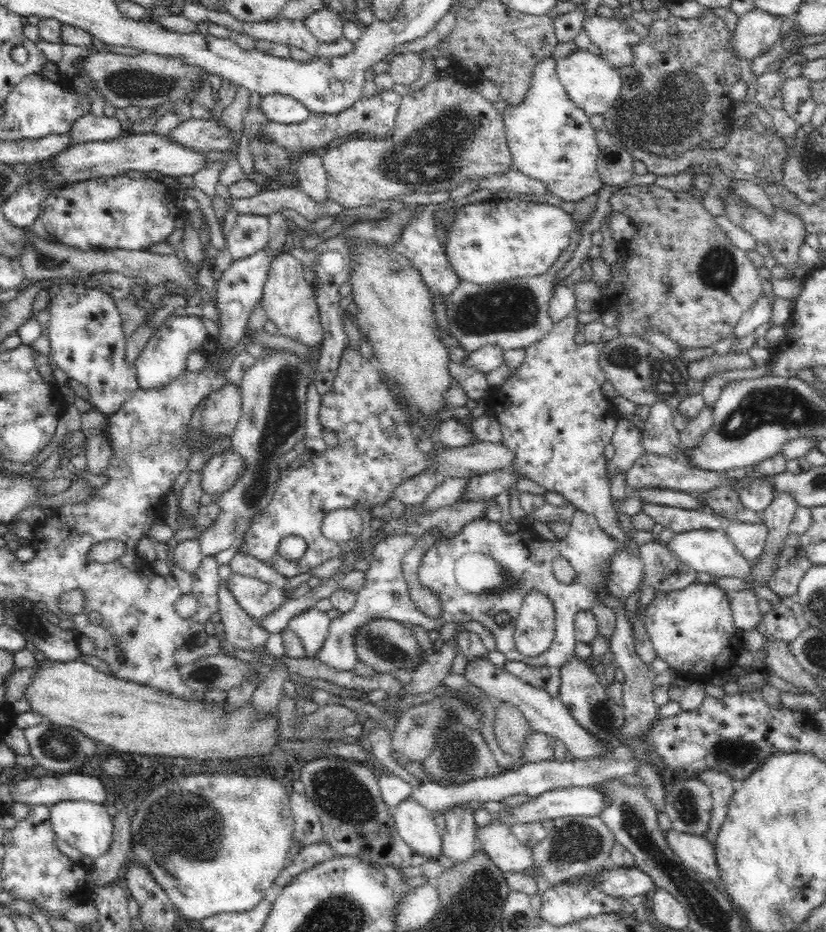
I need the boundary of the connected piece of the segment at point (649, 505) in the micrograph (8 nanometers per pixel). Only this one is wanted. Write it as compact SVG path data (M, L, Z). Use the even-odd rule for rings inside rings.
M646 499L641 500L640 512L650 515L656 523L663 524L666 529L678 533L700 529L722 529L724 520L712 513L710 509L684 510L656 504Z

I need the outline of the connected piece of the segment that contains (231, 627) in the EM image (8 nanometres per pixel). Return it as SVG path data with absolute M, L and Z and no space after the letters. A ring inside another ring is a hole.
M227 581L220 582L218 598L218 612L222 617L221 622L224 623L225 638L230 645L247 651L264 648L271 632L264 629L256 620L249 618L248 614L240 608L227 588Z

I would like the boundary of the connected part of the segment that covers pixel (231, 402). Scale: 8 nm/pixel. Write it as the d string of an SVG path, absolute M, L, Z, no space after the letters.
M226 382L224 388L208 396L202 429L212 435L229 436L240 421L242 404L241 388L234 382Z

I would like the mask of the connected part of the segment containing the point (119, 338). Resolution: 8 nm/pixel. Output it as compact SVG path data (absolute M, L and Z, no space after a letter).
M74 284L60 285L54 294L56 297L51 306L50 332L48 332L53 361L68 375L69 379L78 381L90 391L92 406L96 411L108 417L113 416L122 409L124 402L140 389L136 381L135 366L129 367L125 362L126 341L114 299L99 289Z

